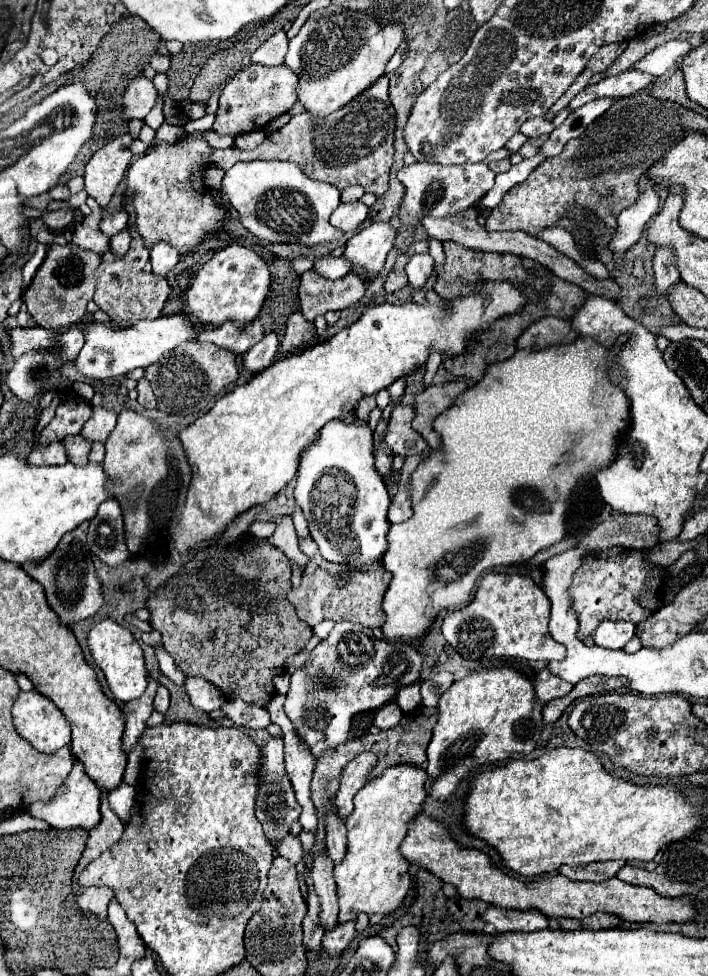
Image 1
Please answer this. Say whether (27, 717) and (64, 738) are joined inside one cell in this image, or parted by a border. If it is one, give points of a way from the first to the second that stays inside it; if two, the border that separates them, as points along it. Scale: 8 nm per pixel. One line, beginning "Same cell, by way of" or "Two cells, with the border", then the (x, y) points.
Same cell, by way of (45, 728), (50, 735)

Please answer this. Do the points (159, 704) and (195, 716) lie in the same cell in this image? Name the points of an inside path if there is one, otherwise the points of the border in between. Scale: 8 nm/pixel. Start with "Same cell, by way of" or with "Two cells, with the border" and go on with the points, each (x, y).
Two cells, with the border (159, 683), (162, 683), (164, 686), (166, 686), (166, 688), (168, 688), (171, 696), (171, 702), (168, 711), (165, 714)

